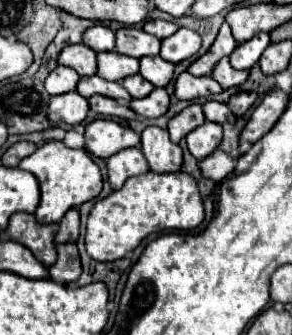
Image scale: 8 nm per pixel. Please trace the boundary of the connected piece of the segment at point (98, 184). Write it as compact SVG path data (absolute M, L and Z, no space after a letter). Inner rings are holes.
M50 140L38 146L34 154L30 154L18 164L18 168L34 174L36 180L40 182L42 198L34 216L42 224L60 222L70 208L78 208L80 204L96 198L102 192L102 172L96 166L96 162L90 158L90 154L84 148L76 148L76 150L68 148L64 142L58 140Z

